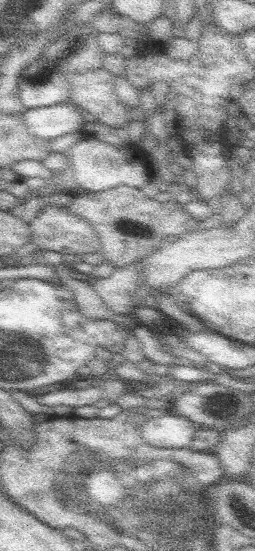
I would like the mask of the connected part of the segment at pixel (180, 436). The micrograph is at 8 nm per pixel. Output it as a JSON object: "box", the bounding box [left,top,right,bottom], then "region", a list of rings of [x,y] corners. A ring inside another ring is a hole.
{"box":[143,414,200,448],"region":[[[150,414],[143,423],[143,438],[157,448],[185,448],[193,442],[200,426],[183,415]]]}

